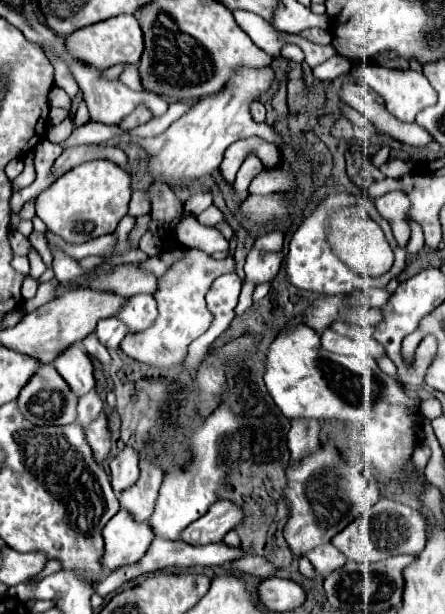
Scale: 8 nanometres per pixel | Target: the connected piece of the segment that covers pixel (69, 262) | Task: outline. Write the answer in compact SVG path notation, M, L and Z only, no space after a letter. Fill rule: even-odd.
M50 247L50 249L52 249L52 253L54 253L52 269L54 269L56 279L58 279L60 283L66 283L66 281L70 281L70 279L86 273L86 271L82 271L82 269L78 267L78 263L76 263L72 257L68 257L66 253L62 253L60 249L54 249L54 247Z

